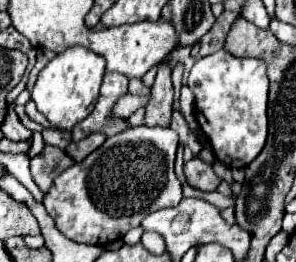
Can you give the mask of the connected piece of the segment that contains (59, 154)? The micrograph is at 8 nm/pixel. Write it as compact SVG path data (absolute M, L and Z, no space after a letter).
M44 145L42 153L30 159L30 171L32 171L34 183L42 189L42 193L48 193L54 179L70 165L74 165L74 161L64 153L64 149L58 149L52 145Z

